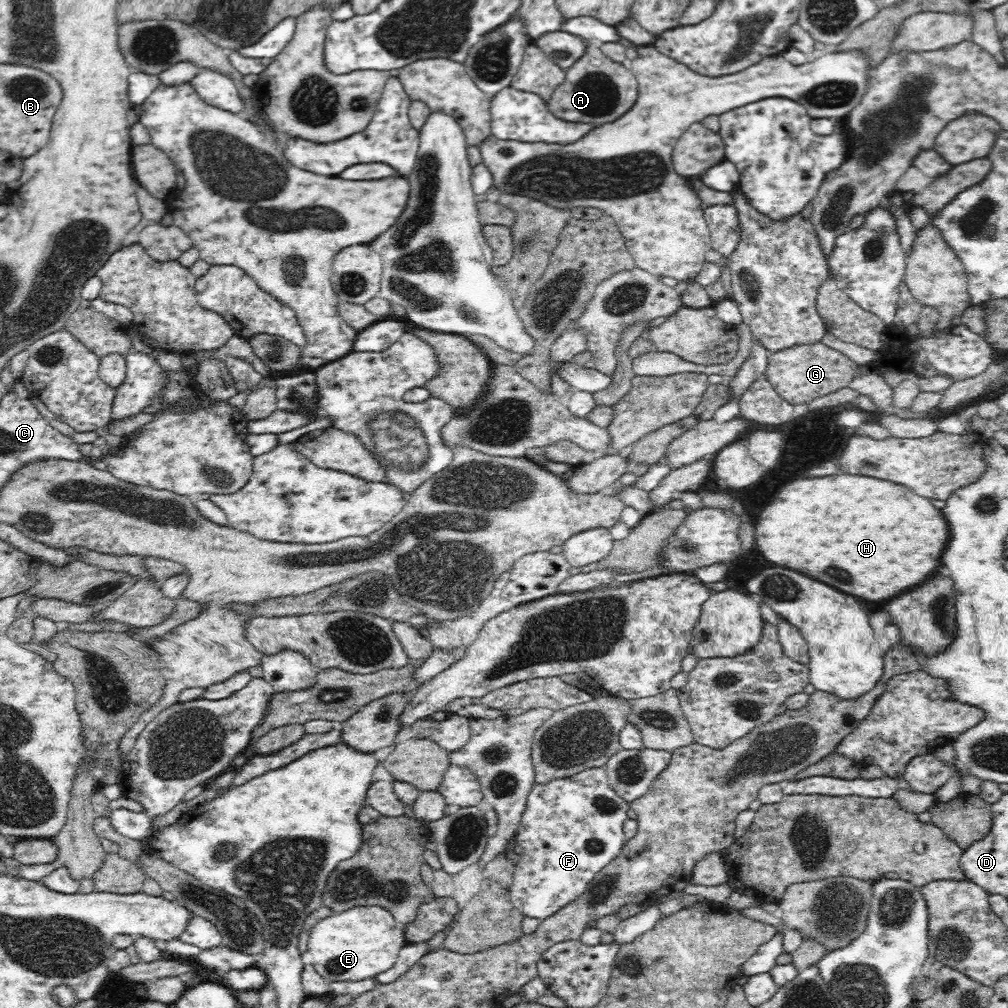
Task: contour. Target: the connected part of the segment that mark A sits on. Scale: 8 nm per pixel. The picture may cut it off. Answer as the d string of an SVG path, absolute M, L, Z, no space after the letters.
M586 41L584 56L565 71L564 82L555 88L547 103L550 112L560 120L598 126L618 120L634 106L638 96L638 81L629 71L627 64L620 64L608 58L597 42Z

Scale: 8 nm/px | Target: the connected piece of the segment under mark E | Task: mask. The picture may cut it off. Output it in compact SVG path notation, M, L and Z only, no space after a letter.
M380 906L350 908L342 914L324 918L312 927L307 942L312 966L330 982L356 982L386 972L394 966L400 948L408 944L405 929L396 928L390 911Z

